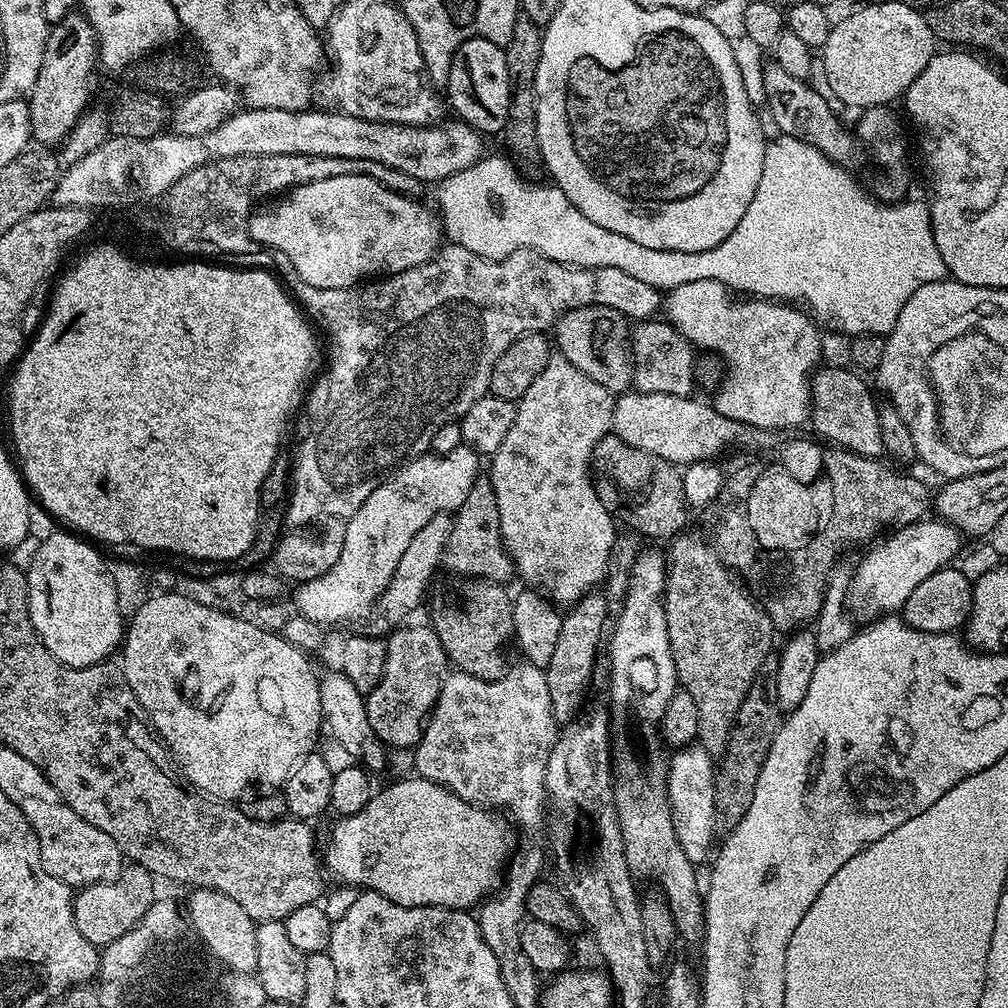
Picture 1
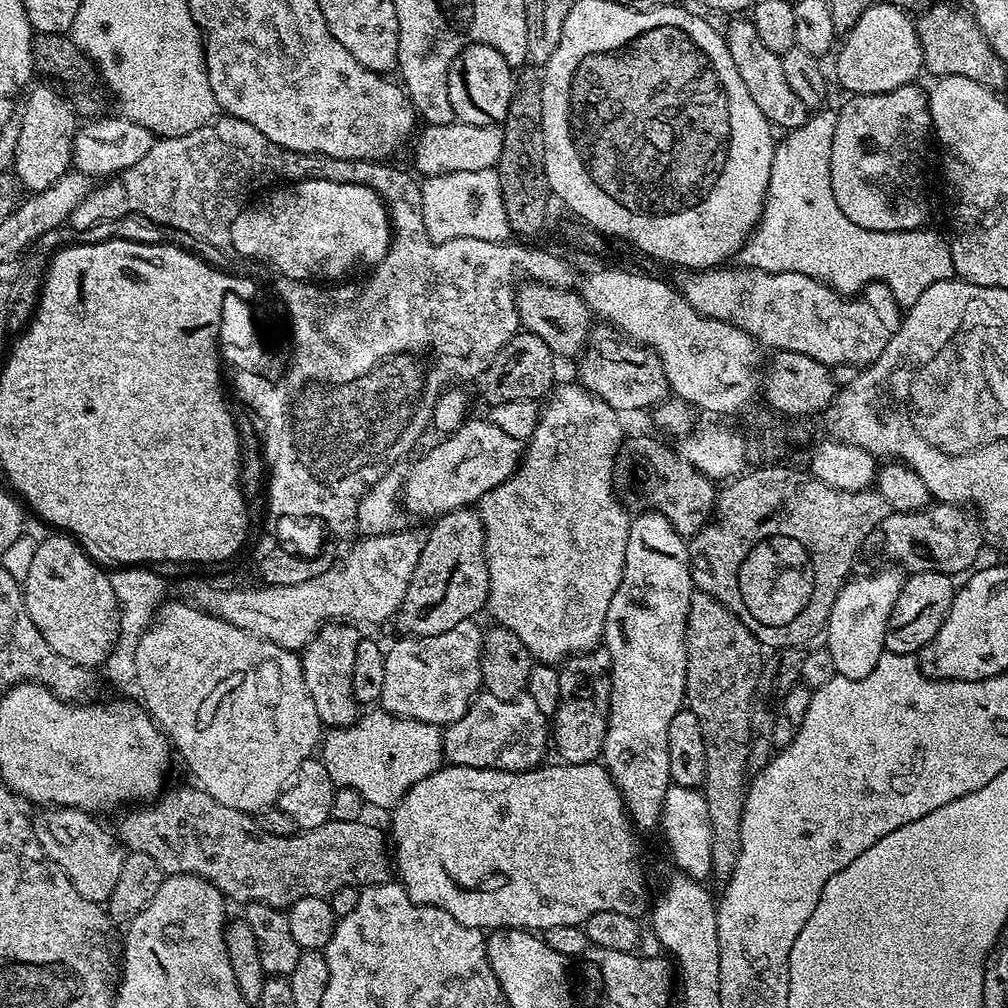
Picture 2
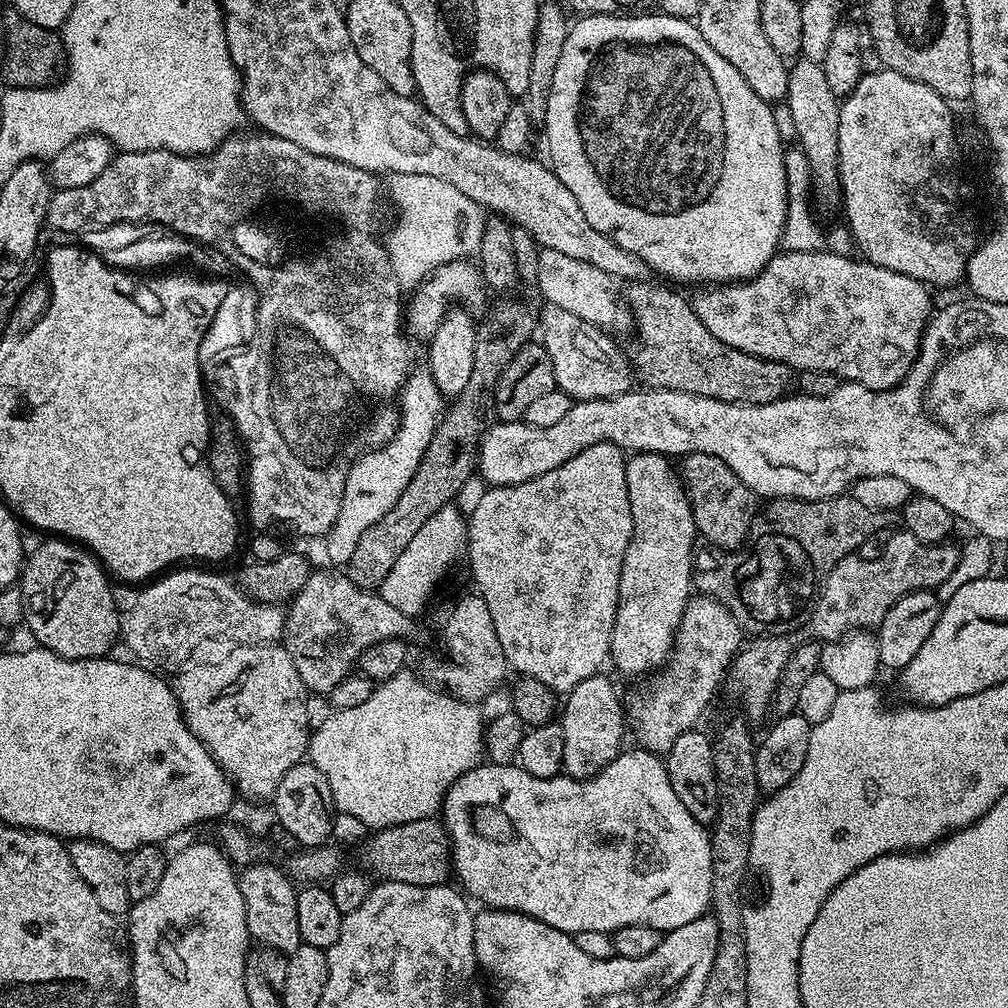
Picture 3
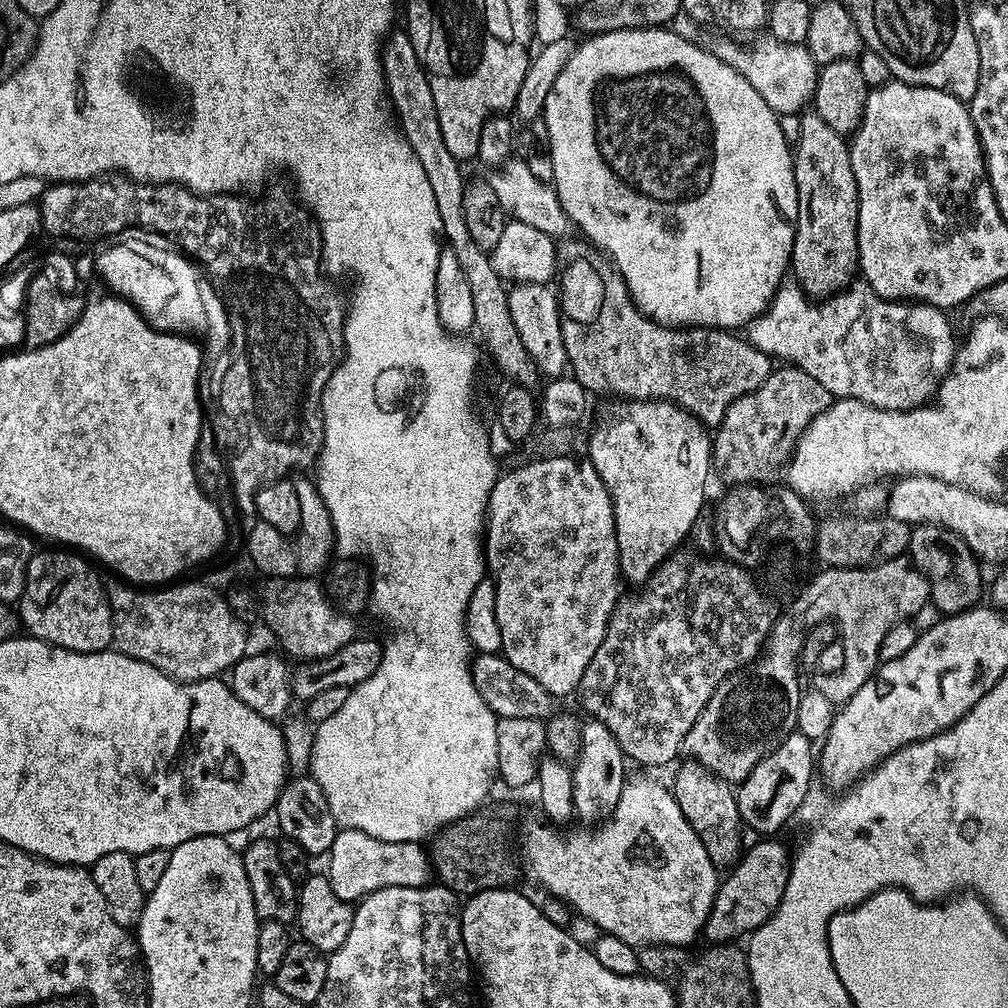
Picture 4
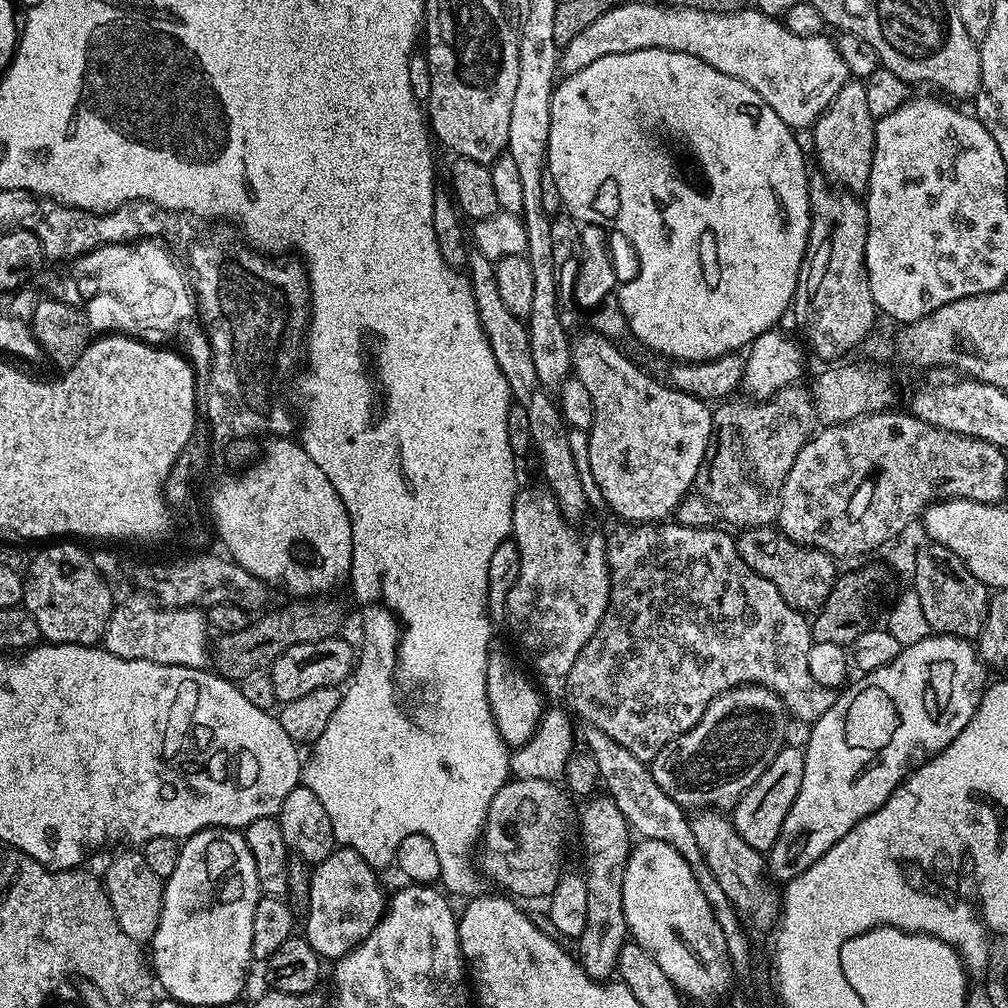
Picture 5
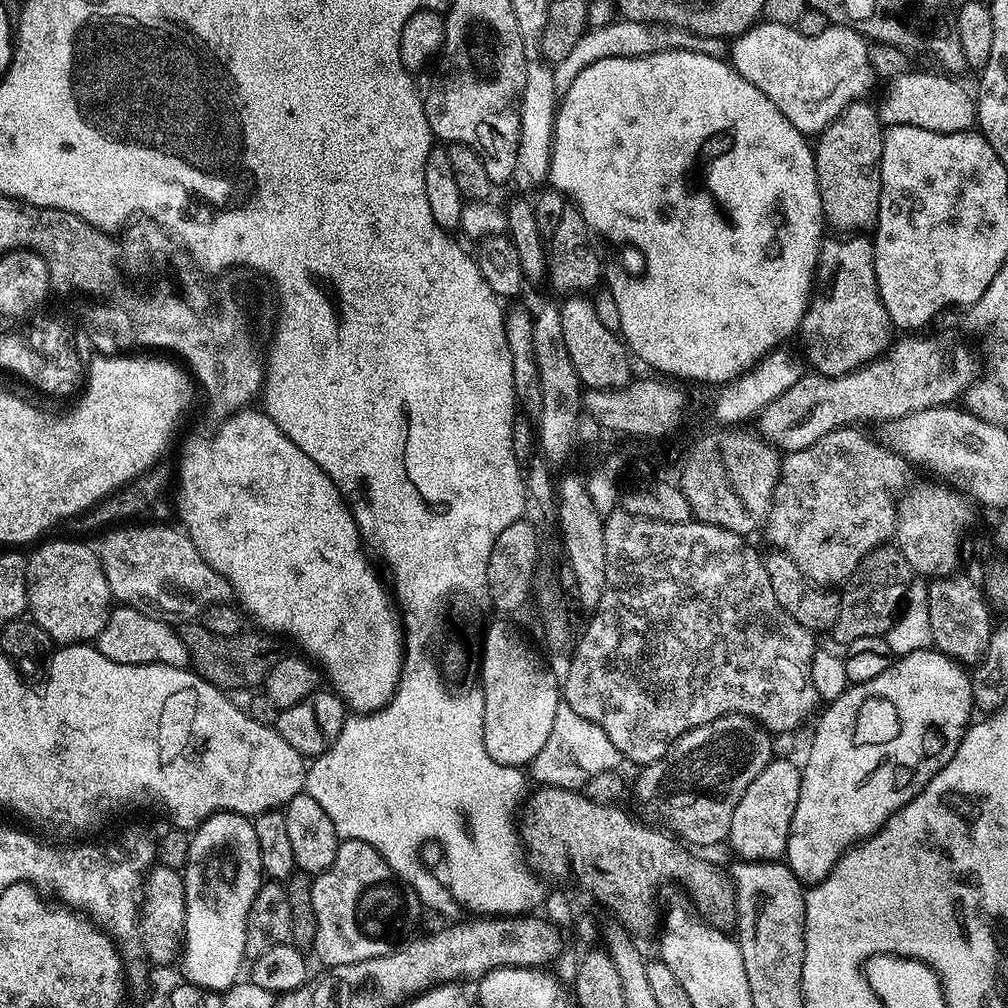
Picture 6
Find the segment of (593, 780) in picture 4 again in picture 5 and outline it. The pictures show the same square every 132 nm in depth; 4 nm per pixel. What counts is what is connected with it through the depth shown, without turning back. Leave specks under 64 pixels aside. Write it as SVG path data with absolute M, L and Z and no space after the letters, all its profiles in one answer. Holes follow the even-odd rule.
M596 794L583 801L584 809L579 809L578 820L580 816L580 834L584 842L584 868L582 875L586 884L587 894L587 915L586 928L582 930L579 936L578 959L580 965L586 970L586 974L591 980L608 982L617 975L618 954L622 954L622 946L629 943L630 937L628 927L626 926L626 914L622 910L622 878L624 877L624 865L628 863L628 853L630 843L630 829L626 818L622 818L622 810L612 801L612 797L607 794Z

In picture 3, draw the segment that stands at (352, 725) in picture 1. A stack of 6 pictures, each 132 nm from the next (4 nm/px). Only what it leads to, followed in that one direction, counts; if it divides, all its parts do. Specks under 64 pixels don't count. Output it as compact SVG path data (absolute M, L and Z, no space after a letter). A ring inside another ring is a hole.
M314 570L306 578L304 589L292 597L287 605L282 646L296 664L298 674L309 693L327 694L334 690L334 686L338 686L338 682L342 682L350 675L361 654L370 646L383 640L403 640L412 646L426 643L428 632L419 624L420 622L419 619L390 606L390 602L386 602L386 598L382 598L379 591L360 588L354 582L350 582L350 578L343 571Z

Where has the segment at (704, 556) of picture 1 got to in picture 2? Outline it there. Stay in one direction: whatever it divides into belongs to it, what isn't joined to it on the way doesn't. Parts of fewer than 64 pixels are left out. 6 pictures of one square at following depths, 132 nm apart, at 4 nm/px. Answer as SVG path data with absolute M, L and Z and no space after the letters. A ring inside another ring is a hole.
M693 591L688 611L688 661L686 662L686 686L684 698L687 711L698 718L702 726L702 738L706 750L706 778L702 785L706 810L710 810L710 830L712 831L712 870L720 882L726 882L738 866L740 853L740 831L744 813L744 795L748 793L750 773L748 751L752 741L752 706L756 698L756 687L760 681L760 671L764 669L765 649L758 638L722 602L710 594Z

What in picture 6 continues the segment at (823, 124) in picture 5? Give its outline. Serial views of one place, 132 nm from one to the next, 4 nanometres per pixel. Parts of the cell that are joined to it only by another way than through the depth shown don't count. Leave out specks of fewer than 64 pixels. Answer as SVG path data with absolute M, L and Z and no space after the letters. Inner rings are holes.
M867 99L857 100L856 103L846 106L838 118L819 133L814 144L816 157L816 181L822 198L822 210L824 219L829 225L842 228L846 234L856 234L861 230L868 230L875 225L878 218L878 206L880 205L880 159L882 158L882 146L886 128L879 120L877 109L872 104L868 105Z

